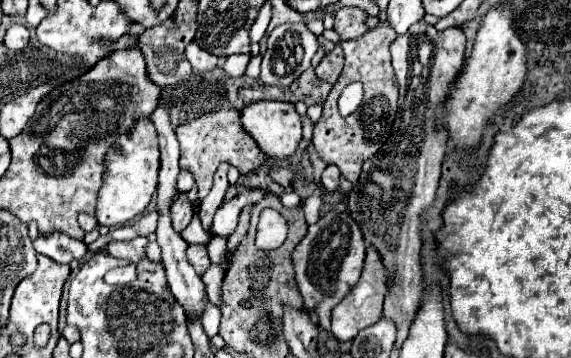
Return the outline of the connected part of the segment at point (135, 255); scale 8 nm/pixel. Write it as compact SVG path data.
M136 237L132 241L112 241L112 243L108 243L106 251L112 253L114 257L128 259L128 261L132 261L136 265L142 257L146 257L146 253L144 253L146 243L148 243L146 237Z

